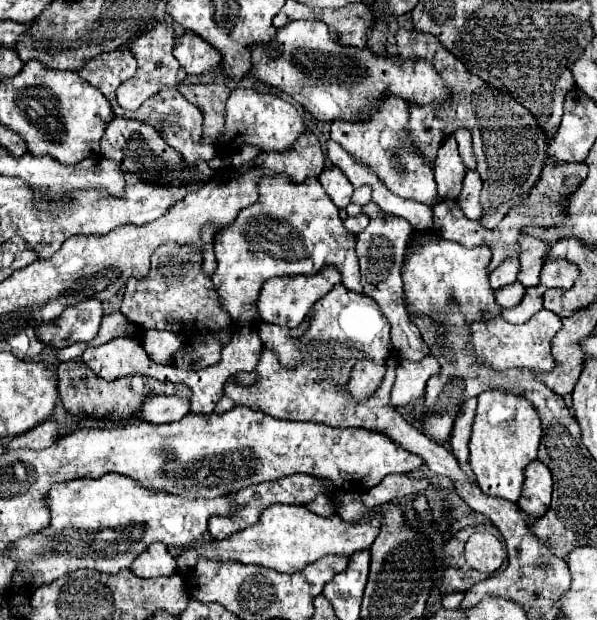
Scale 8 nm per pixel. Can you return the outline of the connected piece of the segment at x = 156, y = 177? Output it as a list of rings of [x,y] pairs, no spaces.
[[[114,117],[108,123],[108,129],[102,137],[102,157],[106,159],[116,159],[120,161],[120,165],[130,171],[140,175],[146,181],[154,181],[158,185],[166,185],[166,183],[180,183],[184,177],[192,177],[192,171],[180,171],[180,163],[182,157],[172,151],[172,147],[158,135],[158,131],[148,125],[142,123],[138,119],[126,119],[126,117]]]

